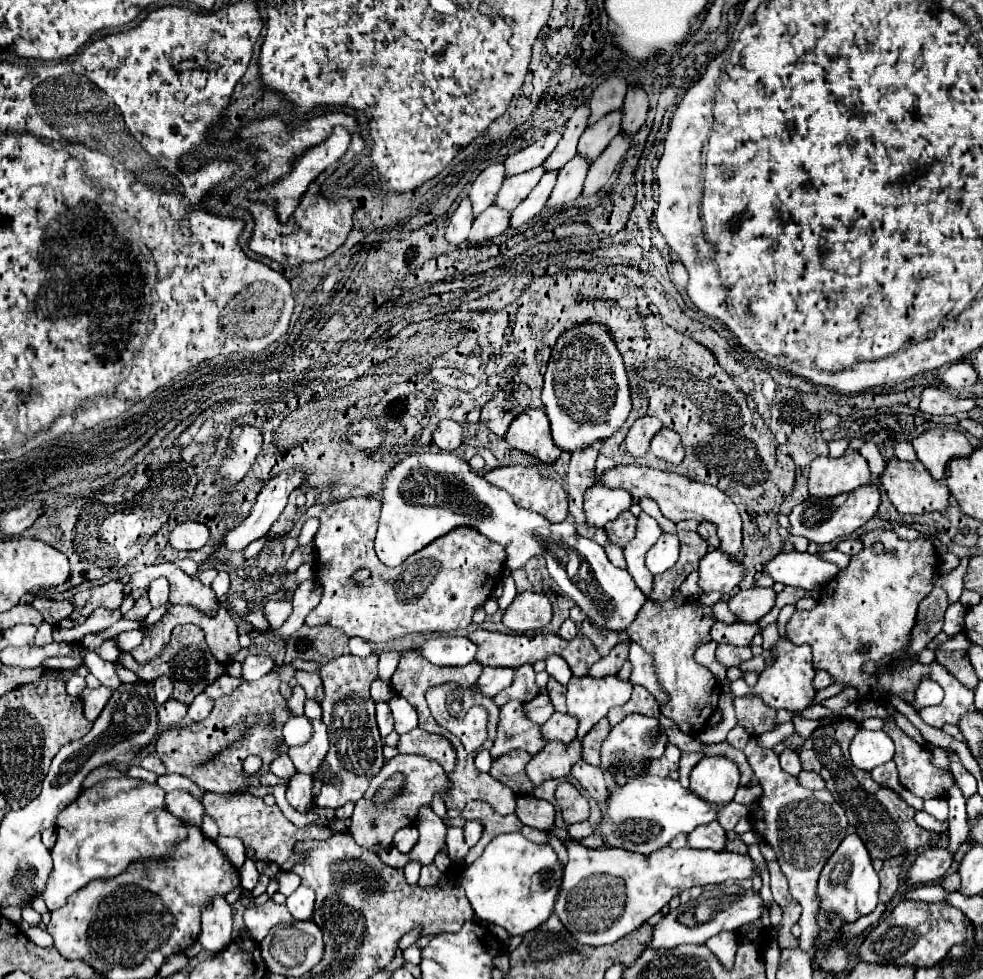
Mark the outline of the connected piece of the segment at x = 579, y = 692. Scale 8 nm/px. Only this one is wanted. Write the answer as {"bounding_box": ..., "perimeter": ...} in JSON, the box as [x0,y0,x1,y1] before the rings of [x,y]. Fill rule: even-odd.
{"bounding_box":[567,676,631,738],"perimeter":[[[573,676],[567,684],[567,712],[579,720],[577,736],[583,738],[601,718],[607,716],[609,708],[625,704],[631,698],[631,688],[631,682],[617,676]]]}

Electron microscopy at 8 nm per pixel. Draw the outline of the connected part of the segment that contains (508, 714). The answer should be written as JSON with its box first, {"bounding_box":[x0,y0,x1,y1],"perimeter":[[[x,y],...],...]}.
{"bounding_box":[491,700,547,758],"perimeter":[[[511,700],[505,706],[501,706],[497,736],[491,748],[493,758],[499,758],[501,754],[515,748],[523,748],[531,756],[535,756],[535,752],[541,752],[545,748],[545,744],[547,742],[539,732],[539,724],[533,724],[525,718],[523,704],[519,700]]]}

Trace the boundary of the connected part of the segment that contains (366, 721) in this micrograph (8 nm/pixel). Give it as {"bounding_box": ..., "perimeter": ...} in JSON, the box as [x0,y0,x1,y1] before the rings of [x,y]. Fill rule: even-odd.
{"bounding_box":[317,654,383,808],"perimeter":[[[353,654],[339,656],[319,670],[323,680],[323,722],[327,724],[331,748],[327,752],[329,772],[339,774],[341,786],[323,784],[321,794],[317,798],[317,807],[339,808],[345,802],[357,802],[369,788],[369,782],[383,766],[383,742],[375,722],[375,702],[369,696],[369,686],[377,680],[377,656],[371,654],[367,658],[357,658]]]}

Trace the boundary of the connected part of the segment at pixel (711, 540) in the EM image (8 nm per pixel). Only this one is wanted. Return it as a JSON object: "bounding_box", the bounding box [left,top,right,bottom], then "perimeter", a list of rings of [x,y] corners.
{"bounding_box":[697,522,719,548],"perimeter":[[[701,522],[697,532],[699,532],[699,536],[701,536],[709,546],[719,548],[719,536],[717,536],[717,528],[715,528],[715,524],[711,524],[711,522]]]}

